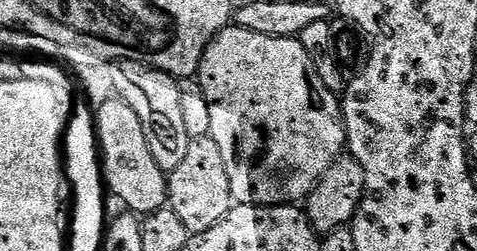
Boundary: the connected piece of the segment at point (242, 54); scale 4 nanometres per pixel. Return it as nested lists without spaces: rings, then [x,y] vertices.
[[[237,27],[221,29],[208,43],[202,56],[202,62],[196,74],[198,86],[204,91],[204,99],[208,99],[208,123],[210,136],[220,147],[220,156],[224,159],[224,171],[228,171],[230,196],[240,205],[293,205],[305,202],[314,190],[314,184],[322,178],[324,171],[332,167],[332,163],[343,156],[346,143],[346,127],[342,124],[342,106],[339,98],[324,83],[320,83],[320,75],[316,75],[316,67],[312,67],[312,59],[308,59],[308,51],[304,51],[298,37],[273,37],[272,35],[256,35],[256,31],[244,31]]]

